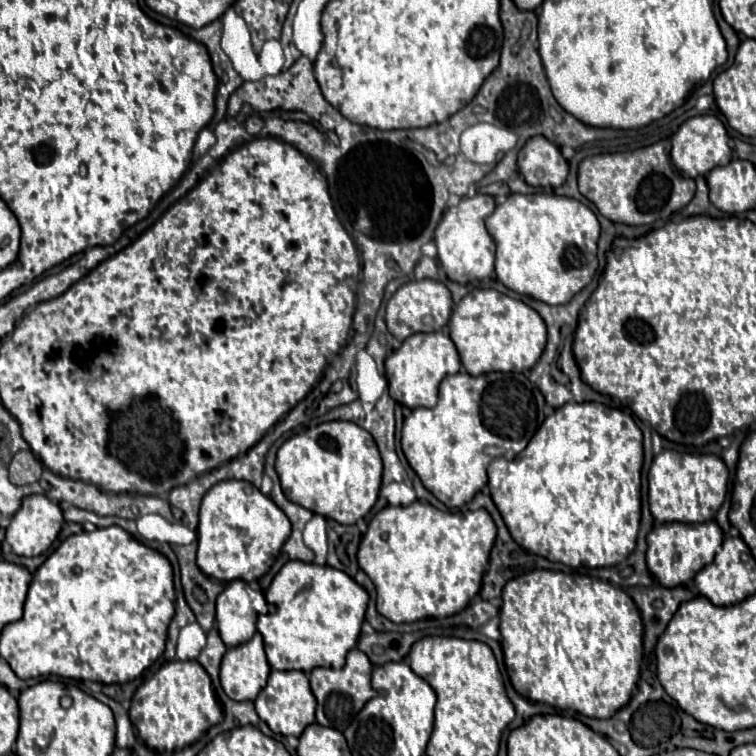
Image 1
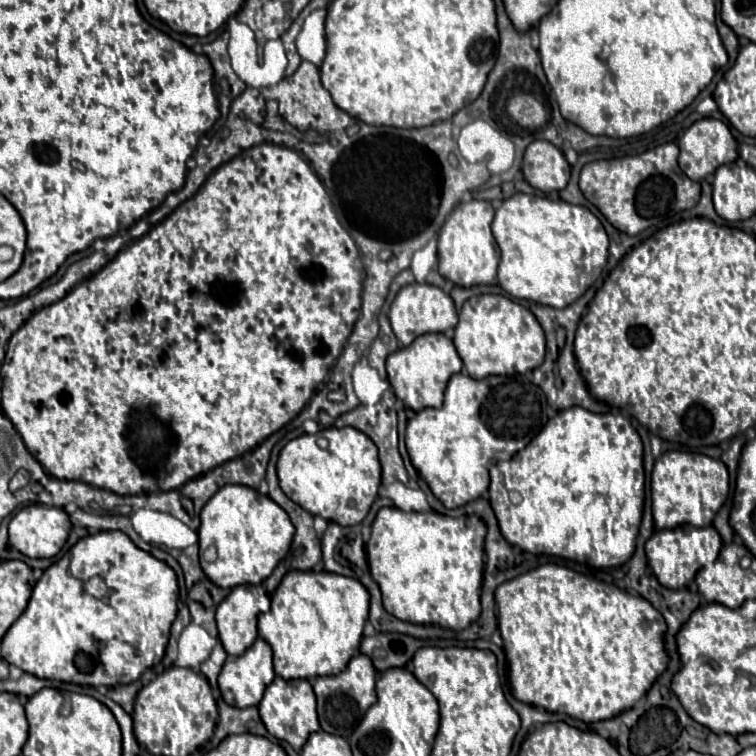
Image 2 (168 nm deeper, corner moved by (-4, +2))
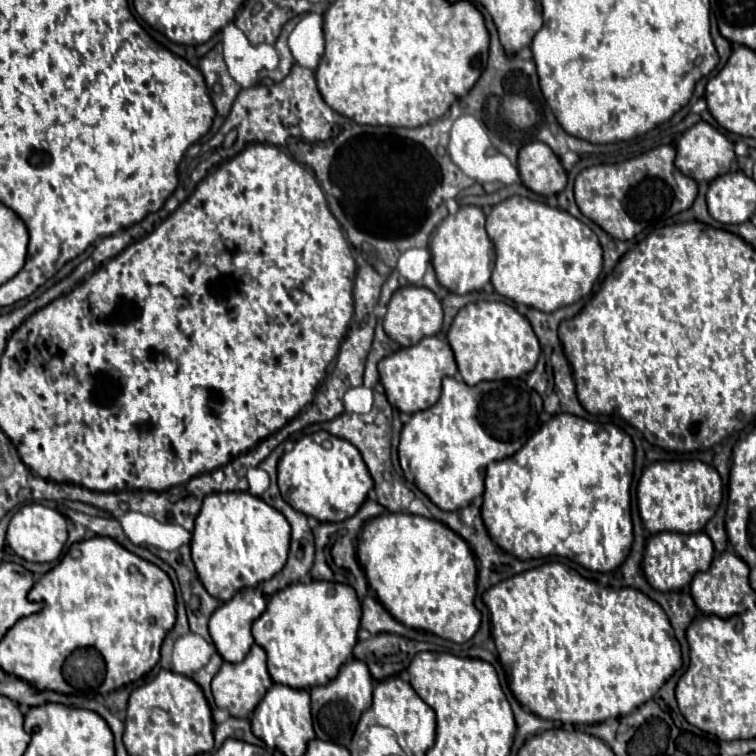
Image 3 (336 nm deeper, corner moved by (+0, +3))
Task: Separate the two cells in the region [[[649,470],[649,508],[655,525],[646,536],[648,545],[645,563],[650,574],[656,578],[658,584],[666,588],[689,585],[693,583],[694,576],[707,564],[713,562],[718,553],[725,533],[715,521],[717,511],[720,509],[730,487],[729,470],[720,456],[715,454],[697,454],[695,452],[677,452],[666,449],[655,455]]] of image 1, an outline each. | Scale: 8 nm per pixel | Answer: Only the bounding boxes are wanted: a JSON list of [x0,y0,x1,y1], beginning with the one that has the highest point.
[[649,449,730,524],[645,520,725,588]]

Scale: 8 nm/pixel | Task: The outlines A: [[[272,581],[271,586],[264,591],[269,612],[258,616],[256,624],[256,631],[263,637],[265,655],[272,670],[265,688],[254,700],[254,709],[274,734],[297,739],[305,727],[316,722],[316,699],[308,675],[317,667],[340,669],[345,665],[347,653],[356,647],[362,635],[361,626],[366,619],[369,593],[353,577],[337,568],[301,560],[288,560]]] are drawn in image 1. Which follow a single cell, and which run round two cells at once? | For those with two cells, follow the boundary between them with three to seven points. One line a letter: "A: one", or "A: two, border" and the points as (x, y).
A: two, border (272, 669), (299, 669), (307, 675)

